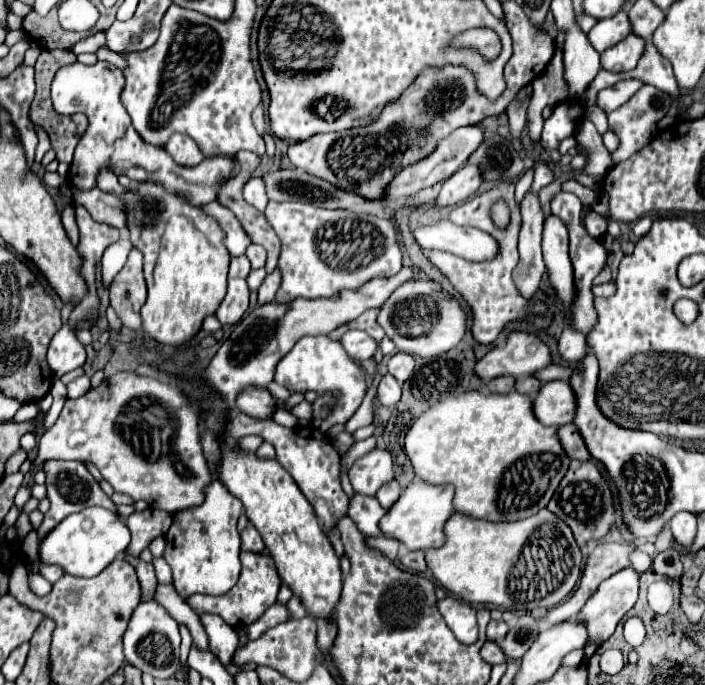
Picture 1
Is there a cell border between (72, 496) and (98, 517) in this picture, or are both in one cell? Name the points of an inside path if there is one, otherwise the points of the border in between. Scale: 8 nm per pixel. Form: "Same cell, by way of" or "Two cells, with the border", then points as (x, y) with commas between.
Two cells, with the border (40, 538), (45, 537), (49, 531), (53, 530), (53, 527), (56, 527), (69, 515), (84, 511), (89, 507), (104, 507), (118, 515)

